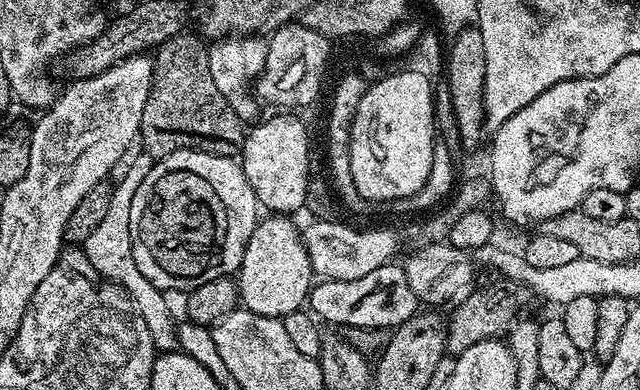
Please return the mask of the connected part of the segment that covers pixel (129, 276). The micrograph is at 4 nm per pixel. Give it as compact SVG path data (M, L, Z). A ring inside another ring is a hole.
M145 149L134 151L124 165L124 172L119 182L116 181L109 202L109 209L105 217L97 224L92 235L87 236L83 243L85 256L90 264L100 273L106 281L111 281L123 287L128 297L135 304L135 310L148 325L149 336L153 337L156 351L170 353L178 349L178 327L177 320L173 318L171 308L166 300L168 298L164 291L156 288L140 271L137 262L133 258L132 237L129 231L130 205L133 197L141 186L145 177L155 167L157 159ZM137 152L137 153L136 153Z

